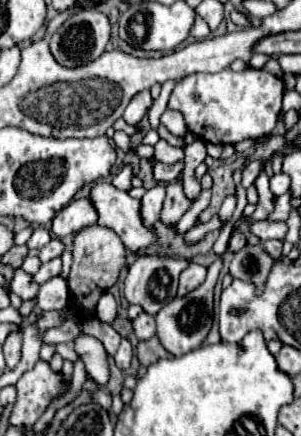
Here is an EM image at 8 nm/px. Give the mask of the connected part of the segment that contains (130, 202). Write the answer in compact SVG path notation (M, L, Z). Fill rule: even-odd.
M98 182L90 188L90 202L98 212L98 224L112 228L126 250L136 252L154 242L154 232L142 224L140 200L114 188L110 182Z

